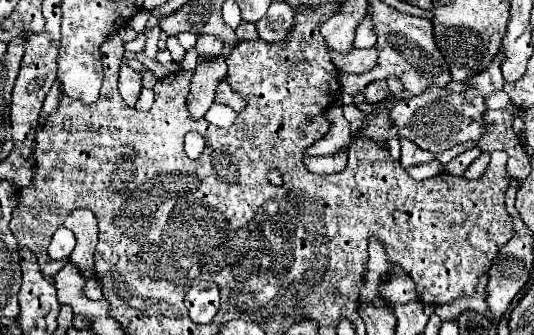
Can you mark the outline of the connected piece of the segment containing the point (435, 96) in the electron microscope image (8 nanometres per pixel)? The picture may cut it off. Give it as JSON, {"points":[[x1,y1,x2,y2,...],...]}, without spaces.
{"points":[[502,52,492,60,490,68,468,80,468,84,472,86,468,92,456,94,444,88,430,88,420,96,396,102,392,108,392,120,398,128,398,134,416,142,416,146,420,146,422,150,430,150,434,154,444,152,460,142,482,138,482,134,488,132,488,124,484,120,488,108,484,104,484,98,492,92,500,92,504,86,500,62,502,62]]}

